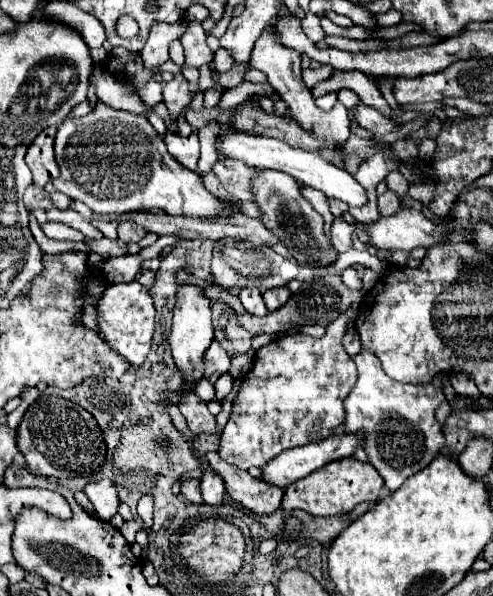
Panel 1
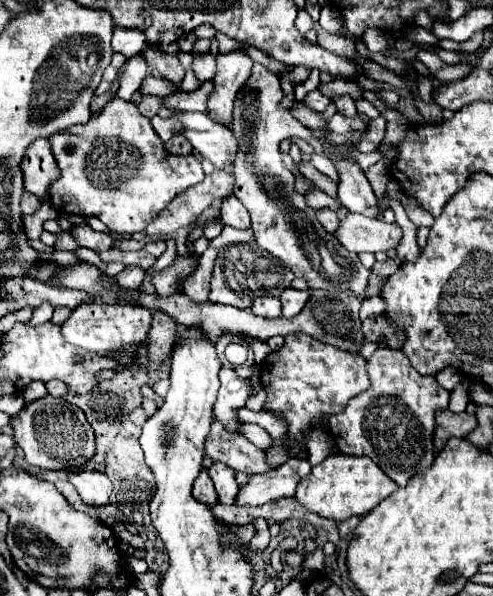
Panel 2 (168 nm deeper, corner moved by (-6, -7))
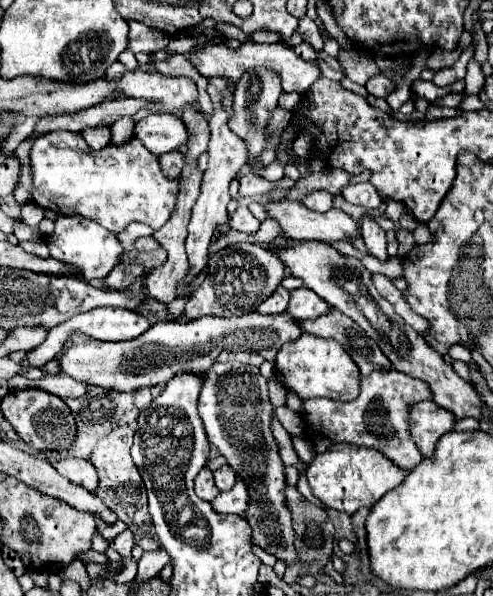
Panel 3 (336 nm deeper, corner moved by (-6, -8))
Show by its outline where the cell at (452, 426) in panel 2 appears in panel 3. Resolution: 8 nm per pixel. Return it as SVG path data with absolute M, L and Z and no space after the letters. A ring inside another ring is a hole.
M425 400L409 408L409 432L423 456L433 454L437 440L445 432L451 432L453 424L453 414L439 408L433 400Z

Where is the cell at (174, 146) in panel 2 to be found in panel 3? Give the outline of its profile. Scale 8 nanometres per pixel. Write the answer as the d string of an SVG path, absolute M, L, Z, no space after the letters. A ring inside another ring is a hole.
M173 150L173 152L169 152L169 154L163 154L163 156L159 158L159 162L161 162L161 170L165 172L165 176L169 176L169 180L177 180L177 178L181 176L181 168L183 168L183 164L185 164L181 152Z

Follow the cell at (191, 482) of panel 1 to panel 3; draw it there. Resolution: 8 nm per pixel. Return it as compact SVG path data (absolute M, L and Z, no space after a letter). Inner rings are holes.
M207 466L201 468L201 472L195 478L195 492L197 492L199 498L209 500L209 502L219 494L219 490L217 490L217 486L213 482L213 472Z

